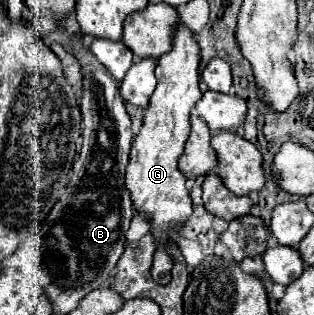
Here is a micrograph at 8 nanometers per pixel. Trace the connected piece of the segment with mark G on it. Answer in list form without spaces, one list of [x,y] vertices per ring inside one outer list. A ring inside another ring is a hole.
[[[182,24],[174,34],[172,50],[160,56],[156,64],[158,86],[150,96],[148,108],[144,110],[144,124],[132,142],[130,164],[126,168],[126,188],[130,192],[134,210],[146,216],[150,222],[150,232],[158,242],[158,252],[152,262],[152,278],[156,284],[168,284],[168,280],[172,280],[172,258],[166,256],[168,244],[172,242],[174,232],[180,230],[192,214],[192,198],[186,188],[186,176],[178,168],[178,158],[190,134],[190,110],[202,96],[198,88],[198,64],[200,48],[194,34],[188,30],[188,26]]]

